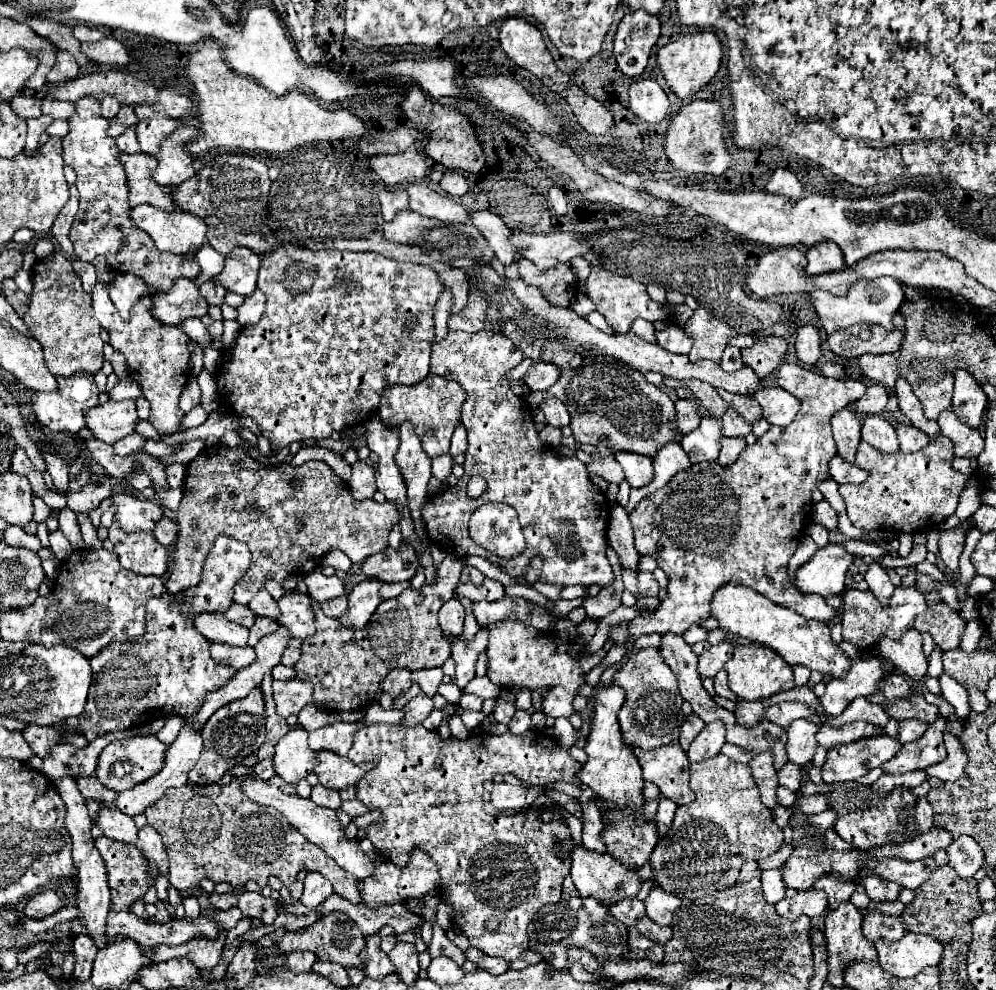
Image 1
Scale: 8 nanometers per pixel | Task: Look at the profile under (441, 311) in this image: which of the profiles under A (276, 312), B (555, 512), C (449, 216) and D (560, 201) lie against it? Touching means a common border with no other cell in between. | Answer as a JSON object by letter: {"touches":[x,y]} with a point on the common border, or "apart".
{"A":{"touches":[433,314]},"B":{"touches":[443,339]},"C":"apart","D":"apart"}

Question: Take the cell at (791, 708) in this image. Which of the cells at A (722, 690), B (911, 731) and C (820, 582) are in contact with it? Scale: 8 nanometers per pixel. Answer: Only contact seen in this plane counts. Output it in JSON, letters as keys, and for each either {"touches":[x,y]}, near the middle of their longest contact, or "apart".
{"A":"apart","B":"apart","C":"apart"}

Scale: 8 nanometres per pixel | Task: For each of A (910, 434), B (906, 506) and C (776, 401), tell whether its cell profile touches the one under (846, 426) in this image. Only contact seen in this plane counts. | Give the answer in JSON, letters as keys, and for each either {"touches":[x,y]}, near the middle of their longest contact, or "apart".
{"A":"apart","B":{"touches":[856,450]},"C":"apart"}

